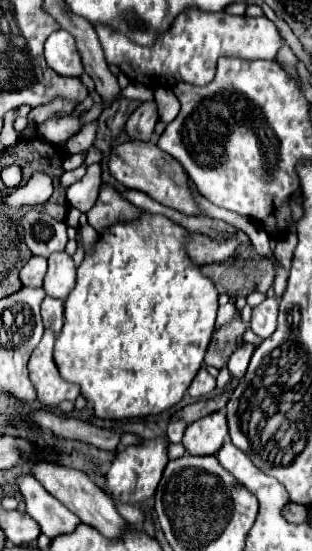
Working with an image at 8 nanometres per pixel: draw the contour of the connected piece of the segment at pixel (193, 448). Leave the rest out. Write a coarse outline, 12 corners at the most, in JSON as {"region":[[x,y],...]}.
{"region":[[221,412],[187,426],[191,456],[213,456],[227,438]]}

